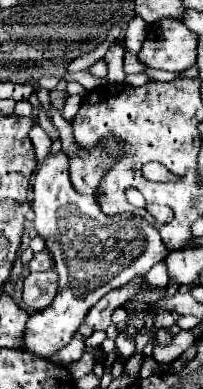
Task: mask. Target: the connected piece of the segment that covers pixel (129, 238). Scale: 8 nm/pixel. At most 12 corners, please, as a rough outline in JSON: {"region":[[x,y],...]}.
{"region":[[47,153],[33,223],[59,291],[29,317],[29,353],[57,353],[105,293],[169,255],[143,217],[107,217]]}

